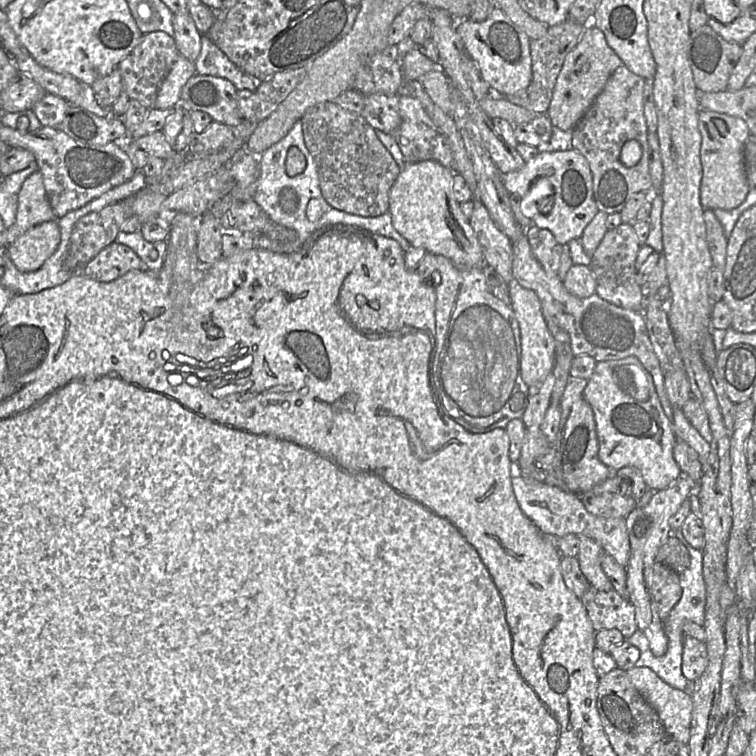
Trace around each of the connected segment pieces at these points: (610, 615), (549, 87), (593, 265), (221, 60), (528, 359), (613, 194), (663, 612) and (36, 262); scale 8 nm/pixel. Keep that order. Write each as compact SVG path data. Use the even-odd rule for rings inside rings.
M590 586L580 600L596 632L617 629L627 639L638 629L634 606L616 590L599 591Z
M569 19L550 27L547 34L538 40L531 40L530 54L532 80L529 86L517 94L506 97L511 103L537 113L548 111L558 75L567 55L577 46L589 24L579 24Z
M622 223L603 237L597 249L590 256L588 267L596 281L596 295L620 308L634 312L644 312L645 297L642 286L636 282L636 259L641 245L632 224Z
M207 35L201 39L201 50L195 61L196 74L217 76L231 82L237 90L257 91L259 83L243 73L211 41Z
M515 280L508 282L508 288L510 306L520 329L520 377L526 385L532 386L551 374L555 361L556 341L544 319L541 302L537 294L532 290L523 288Z
M620 66L572 130L573 150L581 153L590 166L597 209L608 215L619 213L629 199L652 188L650 147L644 115L645 83L644 78ZM630 140L640 144L642 154L634 166L626 167L620 161L620 153L623 145Z
M655 562L645 568L645 582L662 621L681 598L680 575L669 567Z
M58 220L29 229L7 247L7 255L21 272L34 272L56 251L61 239Z

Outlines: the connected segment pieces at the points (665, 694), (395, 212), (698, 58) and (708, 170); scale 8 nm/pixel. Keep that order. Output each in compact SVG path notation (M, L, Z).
M632 667L627 676L636 690L657 713L666 731L678 742L688 744L691 735L691 694L663 681L648 667Z
M433 160L406 163L390 190L392 224L413 248L424 248L427 253L444 256L460 269L483 267L487 264L479 240L453 196L455 173Z
M708 25L691 31L689 63L697 90L707 93L726 90L741 54L741 44L724 40Z
M701 111L698 128L702 137L700 158L703 175L700 202L704 209L732 210L741 205L750 190L745 174L744 145L750 135L746 122L738 117L714 111Z

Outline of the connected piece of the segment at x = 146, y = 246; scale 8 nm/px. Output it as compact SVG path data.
M140 231L133 233L119 232L117 243L130 247L144 262L148 271L158 272L162 268L163 260L167 252L166 241L148 242Z

